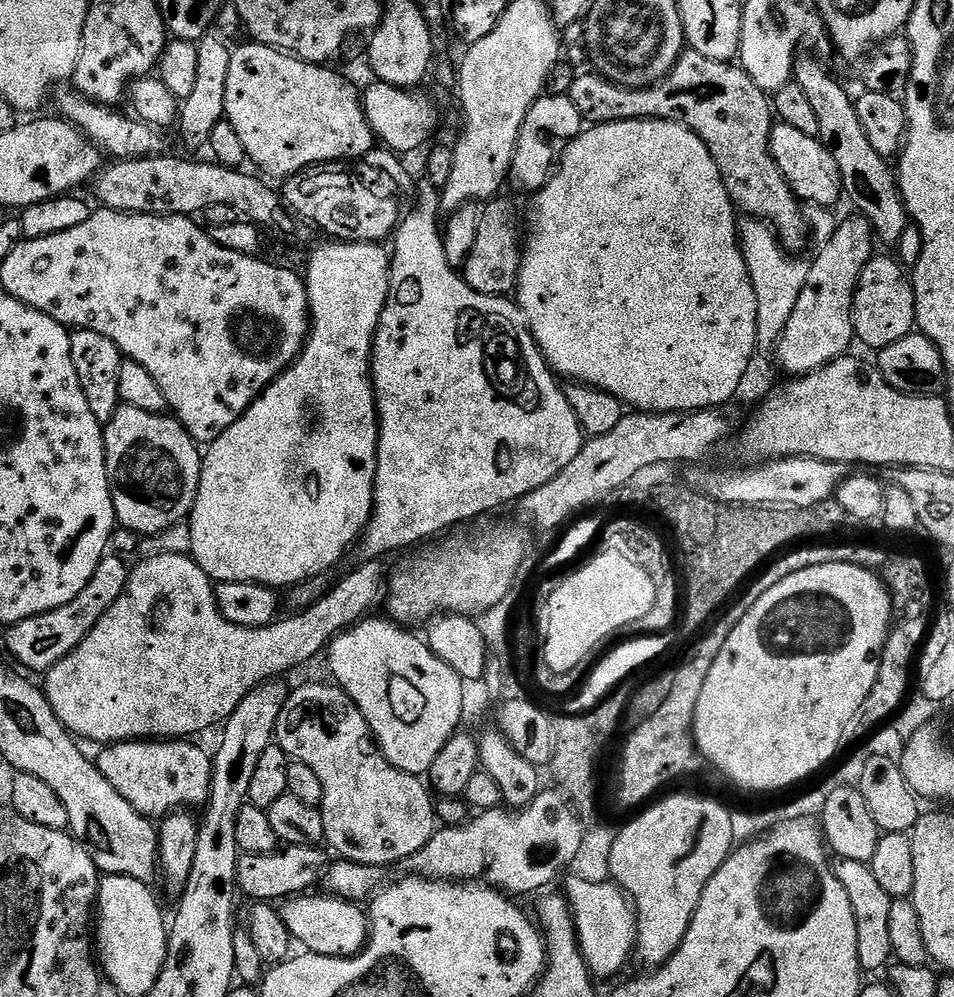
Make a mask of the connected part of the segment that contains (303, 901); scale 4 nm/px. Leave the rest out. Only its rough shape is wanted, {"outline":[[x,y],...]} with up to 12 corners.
{"outline":[[331,894],[283,901],[282,922],[317,956],[357,956],[359,903]]}

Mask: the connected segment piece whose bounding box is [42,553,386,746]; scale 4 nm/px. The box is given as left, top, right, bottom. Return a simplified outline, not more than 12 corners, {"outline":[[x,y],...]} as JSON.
{"outline":[[191,555],[129,571],[43,677],[96,746],[196,738],[386,600],[365,560],[261,628]]}

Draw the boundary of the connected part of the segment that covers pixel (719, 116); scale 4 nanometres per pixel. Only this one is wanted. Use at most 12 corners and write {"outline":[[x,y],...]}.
{"outline":[[685,50],[664,80],[599,74],[566,94],[589,125],[669,120],[733,205],[800,254],[810,220],[770,150],[774,104],[744,69]]}

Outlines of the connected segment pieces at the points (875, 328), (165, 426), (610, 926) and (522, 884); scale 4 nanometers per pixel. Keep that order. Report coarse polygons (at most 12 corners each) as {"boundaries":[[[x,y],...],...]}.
{"boundaries":[[[891,255],[856,283],[852,330],[879,350],[913,335],[916,295]],[[171,414],[103,425],[119,527],[191,517],[202,452]],[[569,875],[580,949],[593,977],[616,976],[636,946],[636,914],[615,883]],[[542,790],[519,810],[437,827],[421,878],[512,898],[565,875],[584,824]]]}

